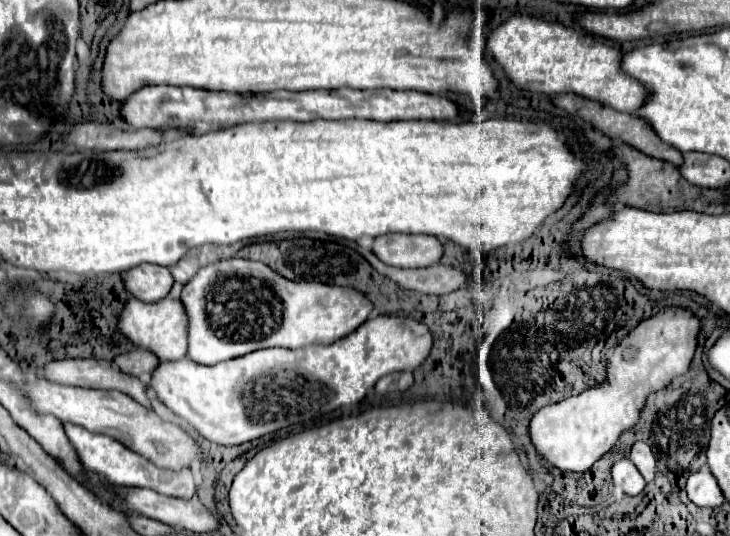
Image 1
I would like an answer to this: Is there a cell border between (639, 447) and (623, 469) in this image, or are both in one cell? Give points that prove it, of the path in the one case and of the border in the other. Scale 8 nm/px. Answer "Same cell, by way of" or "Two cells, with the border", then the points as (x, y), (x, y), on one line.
Two cells, with the border (627, 457), (632, 461), (632, 464), (636, 466), (637, 471), (644, 477), (644, 480), (647, 483)

